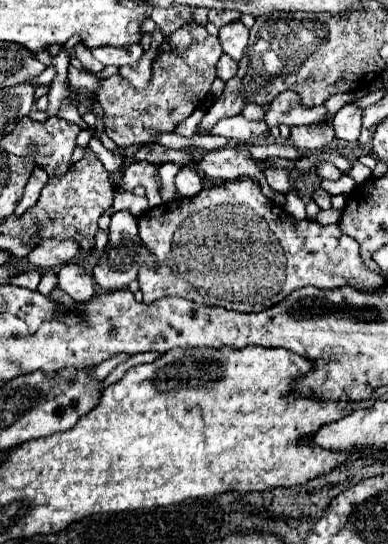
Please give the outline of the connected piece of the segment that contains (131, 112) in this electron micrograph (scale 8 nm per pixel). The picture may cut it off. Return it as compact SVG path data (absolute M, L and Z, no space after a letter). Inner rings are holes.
M187 23L181 31L175 31L169 41L181 55L173 57L165 53L157 59L153 65L151 83L143 91L133 89L121 75L113 75L103 79L99 91L95 93L95 99L104 109L105 132L111 141L117 143L117 147L129 149L133 145L153 143L157 135L173 133L175 127L199 107L217 77L215 65L223 51L219 37L209 35L205 25Z

